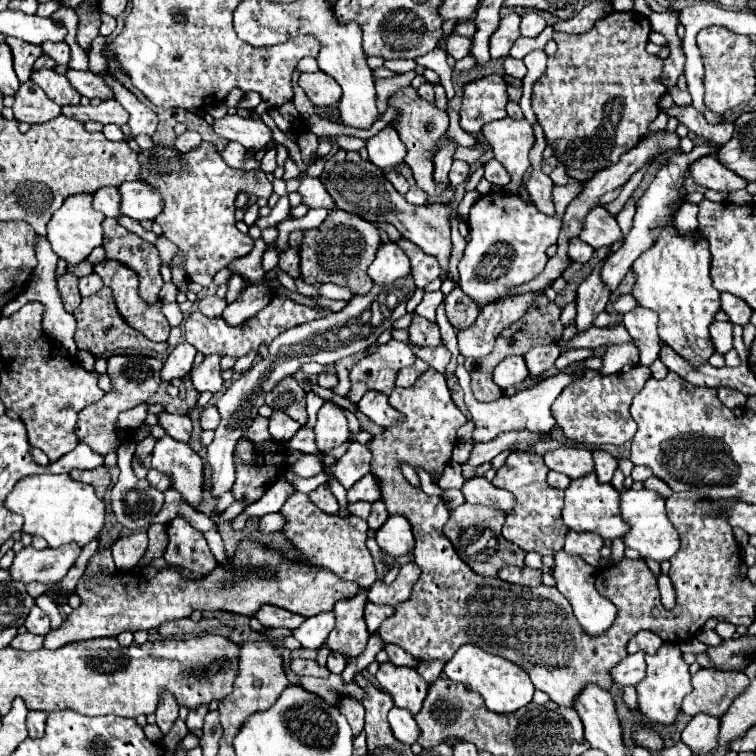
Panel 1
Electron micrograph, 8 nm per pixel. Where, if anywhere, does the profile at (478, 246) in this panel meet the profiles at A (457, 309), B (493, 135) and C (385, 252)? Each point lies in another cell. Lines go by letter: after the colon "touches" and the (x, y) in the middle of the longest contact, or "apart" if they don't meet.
A: touches (469, 297)
B: touches (511, 192)
C: apart

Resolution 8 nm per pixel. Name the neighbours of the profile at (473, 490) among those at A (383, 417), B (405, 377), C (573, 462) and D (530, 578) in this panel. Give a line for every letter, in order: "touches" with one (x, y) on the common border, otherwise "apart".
A: apart
B: apart
C: apart
D: apart

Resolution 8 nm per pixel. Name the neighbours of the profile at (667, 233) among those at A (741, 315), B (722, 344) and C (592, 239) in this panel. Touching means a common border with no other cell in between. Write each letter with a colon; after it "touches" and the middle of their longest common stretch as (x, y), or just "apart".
A: touches (720, 300)
B: touches (710, 337)
C: apart

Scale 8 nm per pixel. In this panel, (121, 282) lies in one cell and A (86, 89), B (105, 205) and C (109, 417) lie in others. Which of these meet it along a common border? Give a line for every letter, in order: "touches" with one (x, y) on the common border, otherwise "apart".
A: apart
B: apart
C: apart

